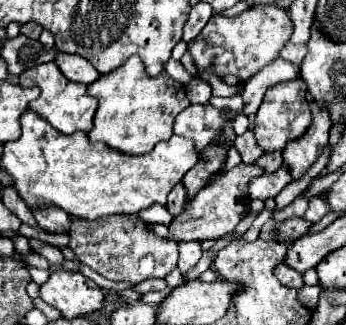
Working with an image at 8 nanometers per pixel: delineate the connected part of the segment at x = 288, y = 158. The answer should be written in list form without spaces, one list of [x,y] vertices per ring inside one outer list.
[[[315,104],[313,124],[309,126],[309,132],[305,132],[305,136],[301,136],[297,144],[289,144],[289,148],[285,148],[283,152],[283,164],[289,168],[293,182],[303,178],[303,174],[307,174],[307,170],[315,164],[319,154],[323,154],[329,140],[329,128],[329,116],[325,116],[325,112],[321,112],[321,108],[317,108]]]

